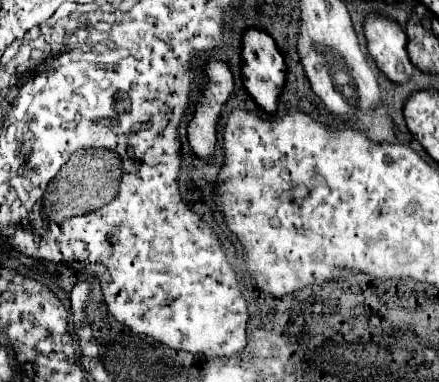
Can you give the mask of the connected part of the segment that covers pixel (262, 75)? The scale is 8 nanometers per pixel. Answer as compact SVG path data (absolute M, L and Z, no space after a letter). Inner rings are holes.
M249 28L243 32L241 76L243 76L243 84L245 84L247 92L255 98L255 102L263 110L273 114L277 110L277 98L279 98L281 88L285 84L285 64L283 64L283 56L281 56L275 40L259 28Z

